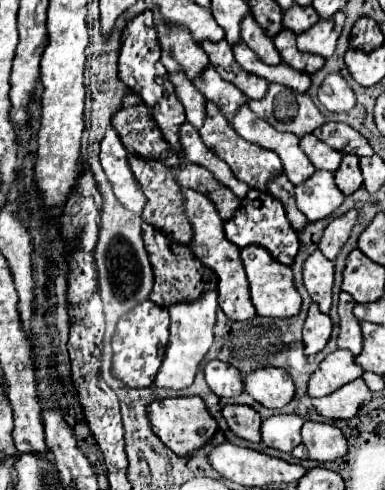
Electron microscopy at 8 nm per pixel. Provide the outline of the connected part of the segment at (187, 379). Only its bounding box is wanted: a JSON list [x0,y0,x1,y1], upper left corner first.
[154,291,218,389]

